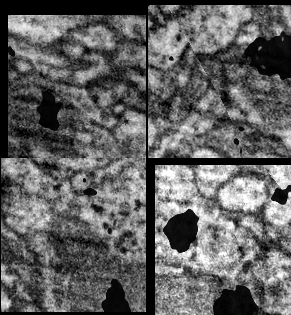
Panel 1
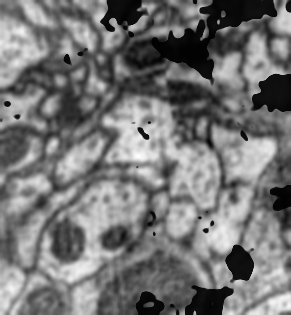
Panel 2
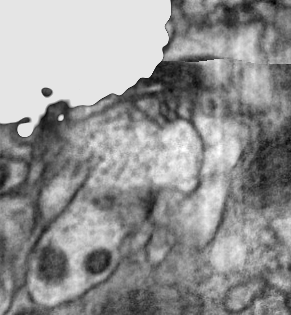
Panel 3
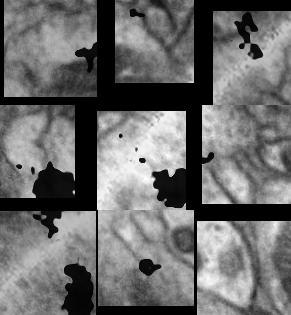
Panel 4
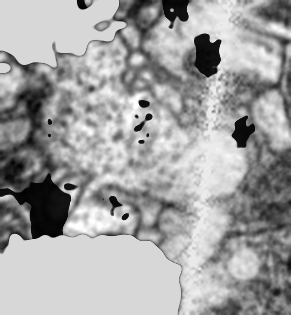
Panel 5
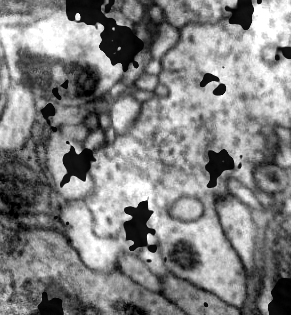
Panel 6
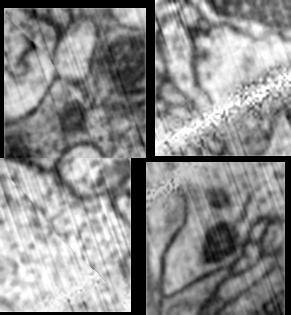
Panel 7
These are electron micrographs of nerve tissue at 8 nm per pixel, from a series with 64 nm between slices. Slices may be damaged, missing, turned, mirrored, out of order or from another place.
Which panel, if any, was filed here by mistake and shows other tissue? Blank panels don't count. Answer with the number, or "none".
1

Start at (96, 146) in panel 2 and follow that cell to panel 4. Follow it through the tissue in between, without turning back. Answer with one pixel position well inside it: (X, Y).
(237, 184)

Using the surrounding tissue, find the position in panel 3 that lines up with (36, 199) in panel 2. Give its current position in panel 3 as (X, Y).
(21, 223)

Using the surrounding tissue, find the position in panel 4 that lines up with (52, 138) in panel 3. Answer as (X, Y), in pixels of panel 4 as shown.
(236, 120)

